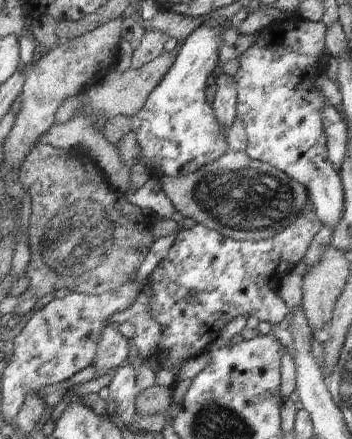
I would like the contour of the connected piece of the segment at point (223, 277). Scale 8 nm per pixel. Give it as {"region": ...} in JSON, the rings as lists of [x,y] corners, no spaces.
{"region":[[[306,200],[292,225],[262,241],[233,240],[200,224],[189,229],[181,228],[168,253],[156,263],[156,267],[146,279],[152,289],[152,297],[148,299],[150,315],[160,327],[157,351],[165,355],[164,368],[176,367],[182,361],[199,355],[206,345],[215,341],[224,325],[238,315],[256,317],[259,321],[270,324],[282,324],[288,309],[278,297],[277,284],[283,274],[294,269],[294,265],[302,259],[308,249],[308,243],[320,227],[320,220],[313,212],[310,201]]]}

